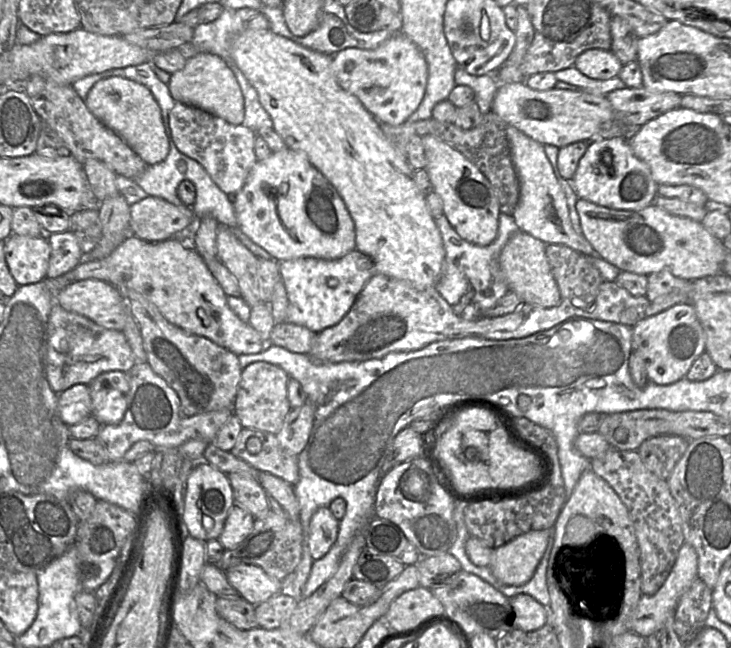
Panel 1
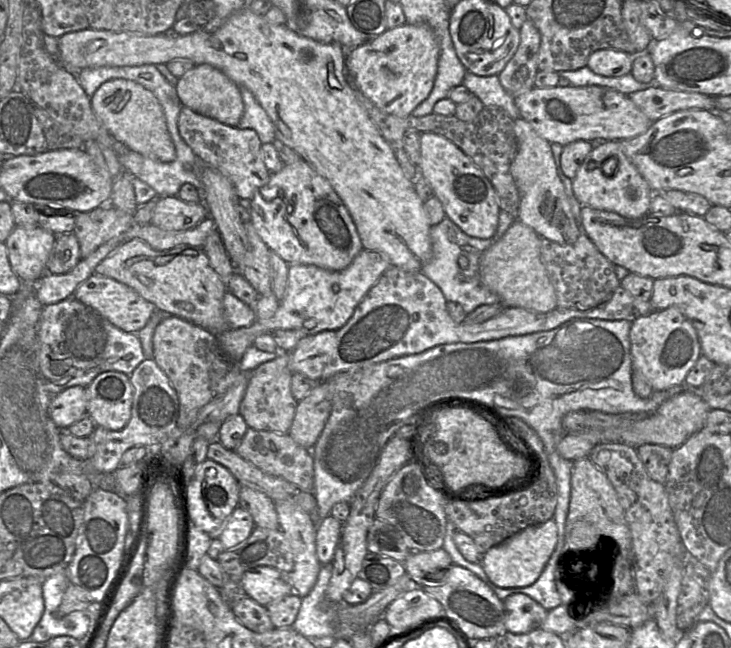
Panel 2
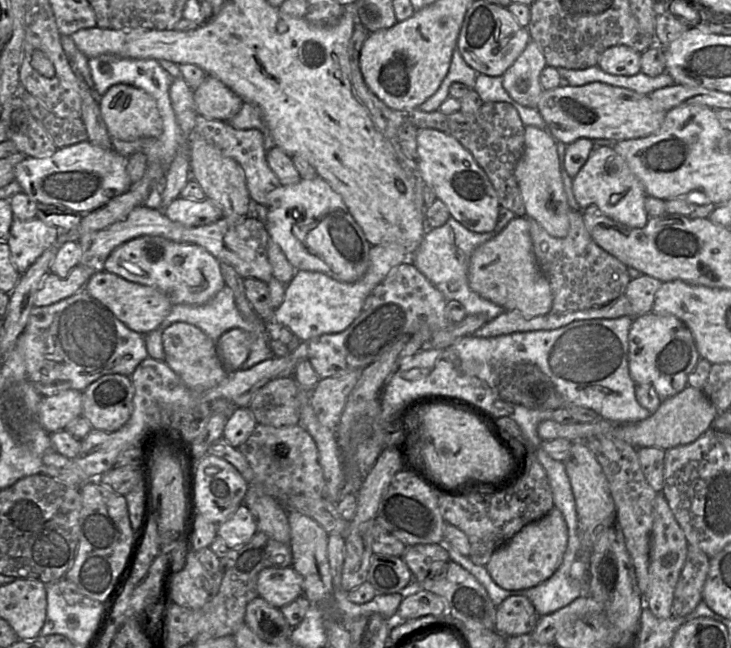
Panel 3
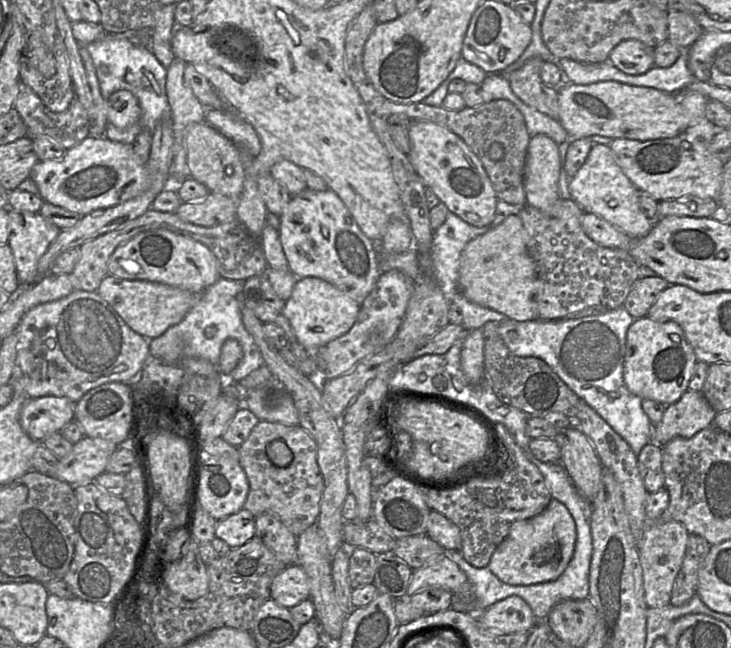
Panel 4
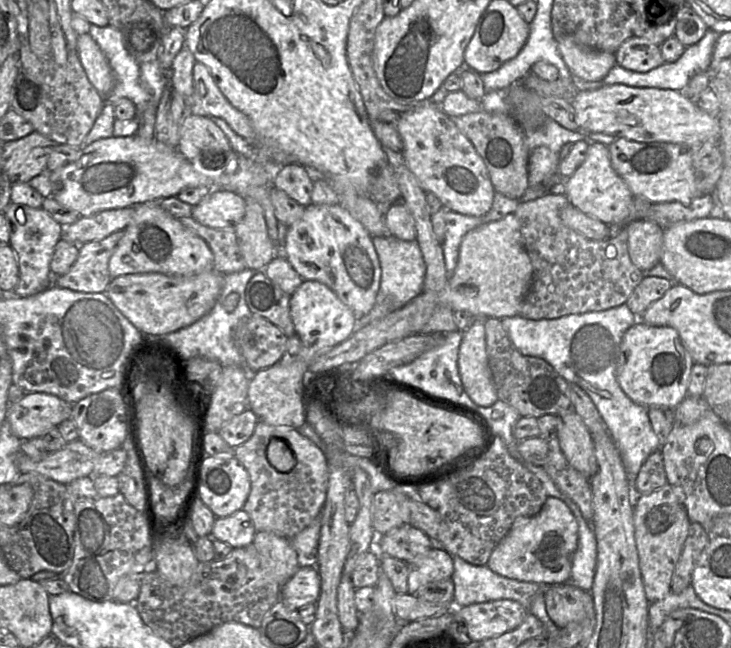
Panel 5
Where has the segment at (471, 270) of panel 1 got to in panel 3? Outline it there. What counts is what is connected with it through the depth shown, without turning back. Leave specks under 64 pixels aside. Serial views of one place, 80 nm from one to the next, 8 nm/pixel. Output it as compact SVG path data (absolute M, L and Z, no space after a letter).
M500 206L497 224L493 231L487 233L470 231L450 216L444 225L437 228L427 228L427 233L423 237L418 249L414 252L414 254L411 254L410 259L405 262L411 262L418 269L418 271L420 271L443 294L447 301L455 300L460 302L468 315L484 314L488 320L492 320L499 316L504 309L491 301L482 298L470 288L468 282L470 258L473 251L480 244L498 235L515 216L516 215L512 211Z

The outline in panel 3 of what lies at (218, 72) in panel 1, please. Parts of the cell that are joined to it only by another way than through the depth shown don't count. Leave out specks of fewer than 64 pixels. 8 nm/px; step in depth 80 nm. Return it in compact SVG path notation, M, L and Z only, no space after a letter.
M206 75L194 90L193 98L199 115L206 119L228 122L241 109L243 100L219 79Z

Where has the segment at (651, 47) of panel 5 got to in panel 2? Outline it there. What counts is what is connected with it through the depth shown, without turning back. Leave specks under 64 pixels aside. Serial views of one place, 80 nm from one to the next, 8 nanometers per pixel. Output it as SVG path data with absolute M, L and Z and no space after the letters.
M601 49L589 56L587 67L601 76L619 77L631 73L635 56L624 51Z

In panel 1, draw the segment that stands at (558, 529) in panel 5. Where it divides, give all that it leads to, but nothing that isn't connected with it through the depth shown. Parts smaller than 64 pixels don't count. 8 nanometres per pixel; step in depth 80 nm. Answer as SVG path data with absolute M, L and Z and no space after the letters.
M550 528L532 530L494 548L489 564L494 577L505 585L527 583L548 547L550 536Z

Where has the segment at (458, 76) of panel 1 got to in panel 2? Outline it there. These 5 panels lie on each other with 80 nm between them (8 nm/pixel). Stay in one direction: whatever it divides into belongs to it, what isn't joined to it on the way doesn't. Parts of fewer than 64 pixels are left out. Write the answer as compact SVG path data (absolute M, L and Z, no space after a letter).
M467 71L462 84L478 97L484 106L501 108L513 120L520 118L514 96L504 89L498 75L478 76Z

